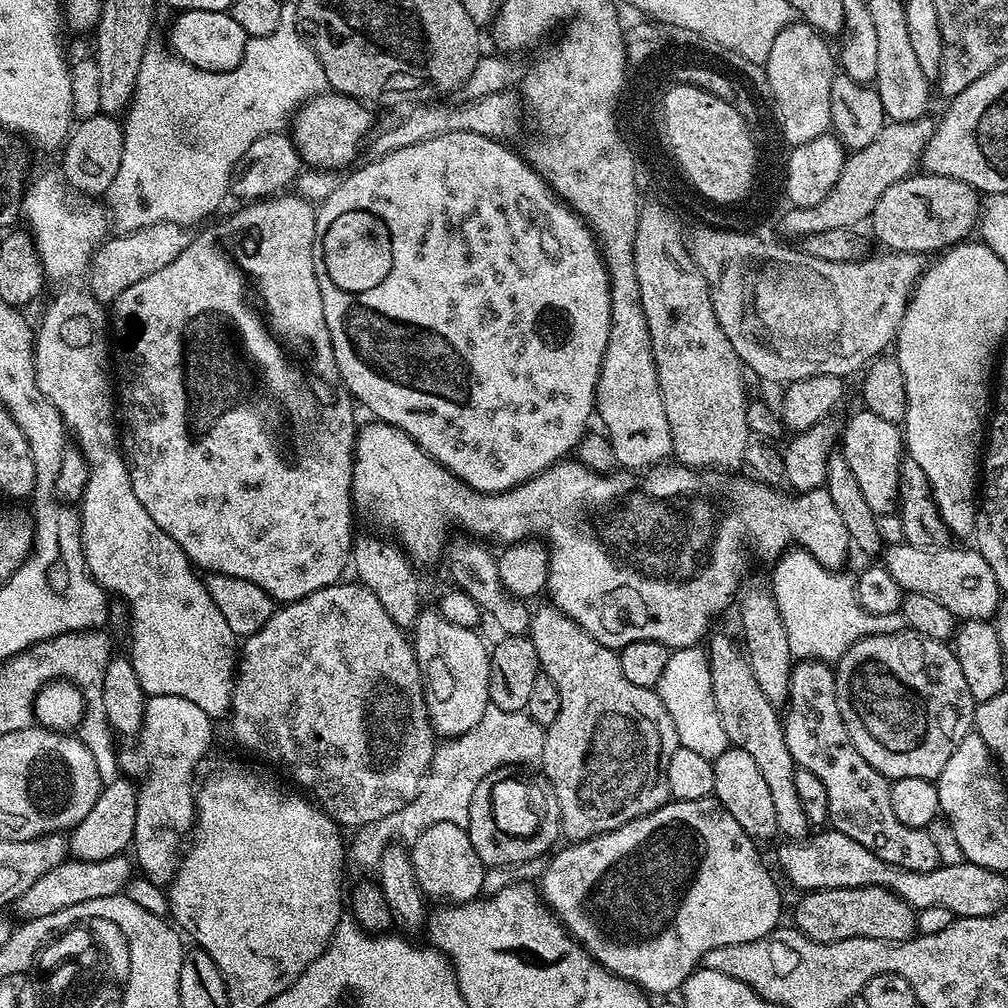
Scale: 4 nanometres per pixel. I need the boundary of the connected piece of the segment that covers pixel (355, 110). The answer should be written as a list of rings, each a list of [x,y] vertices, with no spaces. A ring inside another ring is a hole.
[[[325,90],[319,96],[311,96],[290,121],[290,135],[301,161],[308,168],[347,169],[347,164],[355,158],[360,143],[364,139],[365,143],[373,131],[372,112],[373,109],[369,105],[343,96],[340,92]]]

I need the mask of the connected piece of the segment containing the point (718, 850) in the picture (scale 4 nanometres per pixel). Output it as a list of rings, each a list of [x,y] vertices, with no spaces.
[[[712,796],[697,800],[672,800],[650,814],[634,818],[634,822],[626,822],[626,826],[618,826],[618,830],[604,832],[601,836],[591,836],[589,840],[572,842],[564,847],[568,848],[561,847],[551,857],[553,860],[549,862],[544,877],[541,878],[540,884],[538,883],[538,891],[544,903],[559,916],[565,929],[607,972],[613,972],[615,976],[621,976],[624,980],[636,984],[639,988],[643,988],[645,993],[672,994],[675,988],[677,991],[683,985],[690,973],[701,967],[704,955],[710,950],[718,946],[754,942],[776,931],[781,923],[780,892],[776,889],[767,866],[760,861],[760,852],[756,849],[759,848],[757,841],[748,836],[746,830],[738,826],[738,821]]]

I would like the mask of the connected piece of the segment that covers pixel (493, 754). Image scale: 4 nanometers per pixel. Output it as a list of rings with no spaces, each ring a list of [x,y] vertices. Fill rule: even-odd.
[[[488,707],[486,714],[478,718],[478,726],[466,730],[466,734],[454,736],[445,739],[436,749],[435,755],[432,756],[432,765],[428,768],[428,773],[424,776],[424,781],[420,783],[420,789],[415,798],[402,810],[398,810],[396,815],[391,817],[390,823],[384,822],[379,826],[361,828],[355,833],[356,836],[346,848],[346,860],[349,865],[352,864],[360,872],[368,872],[379,869],[380,859],[384,854],[384,849],[389,847],[392,832],[396,836],[401,836],[405,842],[411,842],[422,834],[422,830],[427,830],[429,826],[434,826],[434,822],[454,822],[454,826],[468,827],[470,818],[470,802],[474,799],[474,790],[478,790],[478,782],[486,778],[499,768],[509,766],[532,766],[542,758],[542,746],[544,745],[545,729],[540,727],[538,722],[534,722],[528,717],[527,711],[511,712],[510,710],[498,710],[497,708]]]

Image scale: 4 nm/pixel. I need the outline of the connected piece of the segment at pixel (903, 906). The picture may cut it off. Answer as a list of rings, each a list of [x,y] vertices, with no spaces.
[[[821,888],[803,893],[796,908],[794,926],[814,942],[829,944],[846,938],[878,938],[879,940],[911,940],[917,935],[917,909],[898,898],[889,888]]]

